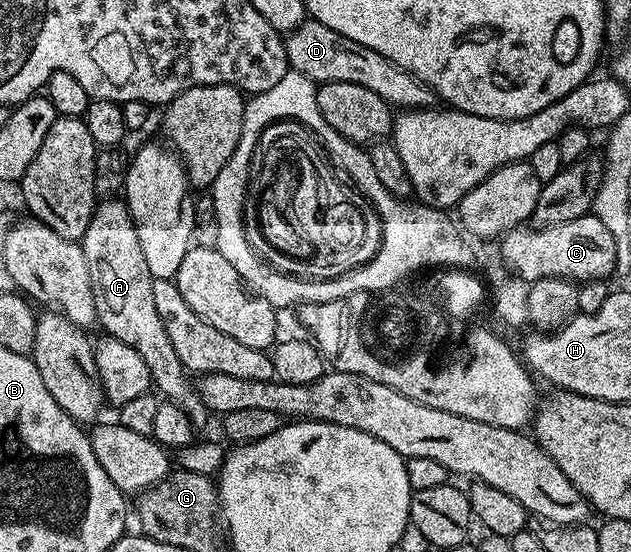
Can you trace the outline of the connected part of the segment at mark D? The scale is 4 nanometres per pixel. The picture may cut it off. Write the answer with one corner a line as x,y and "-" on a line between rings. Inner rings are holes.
306,20
294,30
290,30
285,38
285,51
290,67
303,72
303,76
318,84
323,82
359,84
359,88
375,92
375,96
389,103
390,107
400,108
402,111
424,110
434,105
433,91
416,76
408,74
403,68
387,60
387,56
379,56
379,52
374,52
363,44
355,44
355,40
347,40
347,36
327,28
321,22

